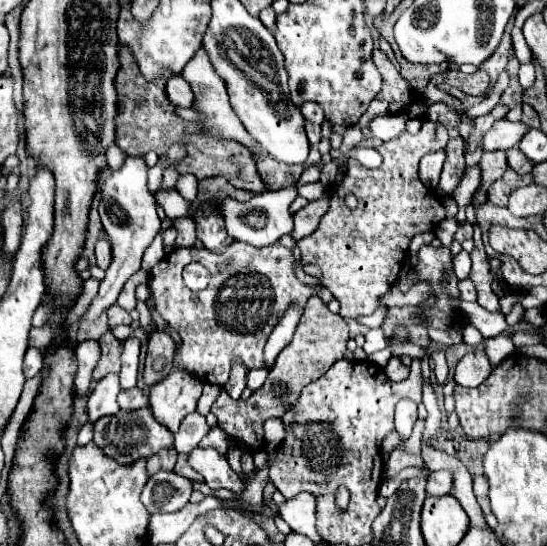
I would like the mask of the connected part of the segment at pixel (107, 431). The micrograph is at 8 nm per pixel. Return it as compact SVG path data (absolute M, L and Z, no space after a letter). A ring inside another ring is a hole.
M149 408L141 410L121 410L113 416L103 416L95 422L95 436L93 440L105 450L105 454L113 456L119 464L131 464L139 458L149 458L163 448L173 446L173 434L155 420Z

